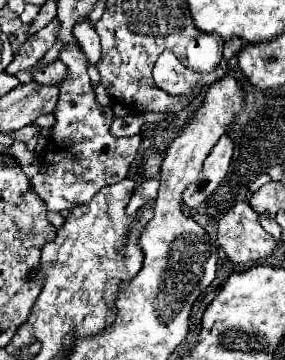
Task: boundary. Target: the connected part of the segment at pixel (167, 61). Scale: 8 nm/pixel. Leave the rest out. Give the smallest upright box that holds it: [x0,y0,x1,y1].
[154,51,224,97]

